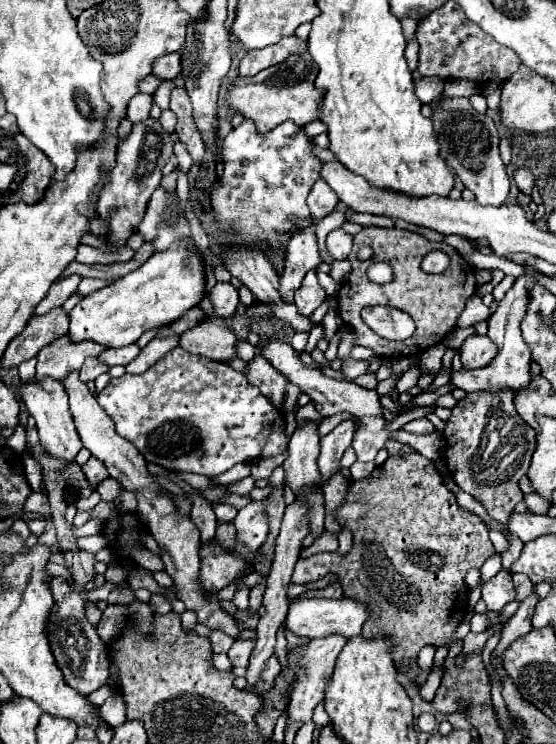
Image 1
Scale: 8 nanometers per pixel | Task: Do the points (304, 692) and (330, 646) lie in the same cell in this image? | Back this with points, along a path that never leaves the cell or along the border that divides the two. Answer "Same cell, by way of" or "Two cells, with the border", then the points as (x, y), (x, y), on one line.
Same cell, by way of (317, 659)

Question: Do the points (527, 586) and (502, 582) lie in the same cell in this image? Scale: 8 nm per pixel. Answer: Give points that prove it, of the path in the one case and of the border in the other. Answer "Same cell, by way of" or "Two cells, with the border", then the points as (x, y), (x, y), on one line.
Two cells, with the border (513, 575), (513, 583), (516, 589), (515, 599)

